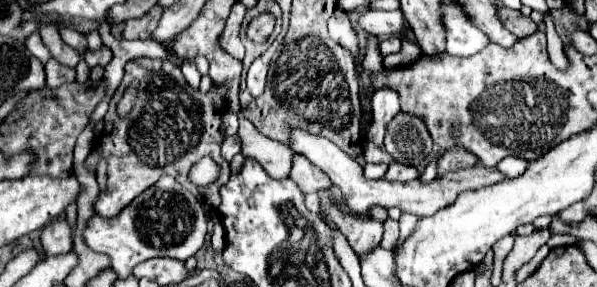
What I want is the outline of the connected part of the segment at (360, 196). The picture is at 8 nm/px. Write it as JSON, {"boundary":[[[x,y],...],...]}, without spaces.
{"boundary":[[[293,130],[293,134],[291,134],[291,150],[295,150],[297,154],[309,158],[315,166],[319,166],[331,178],[331,182],[335,186],[339,186],[345,204],[353,212],[369,212],[369,208],[373,208],[373,206],[383,206],[383,208],[399,206],[403,212],[411,212],[415,216],[433,216],[437,210],[453,204],[455,198],[461,192],[479,190],[479,188],[497,184],[497,182],[501,182],[505,178],[497,168],[489,170],[485,166],[473,166],[469,170],[455,170],[455,172],[449,172],[445,176],[439,176],[429,184],[423,182],[421,178],[415,178],[415,180],[405,182],[405,184],[385,182],[385,180],[367,180],[363,176],[363,168],[361,168],[361,164],[357,160],[347,156],[343,150],[339,150],[327,138],[307,134],[305,130]]]}

